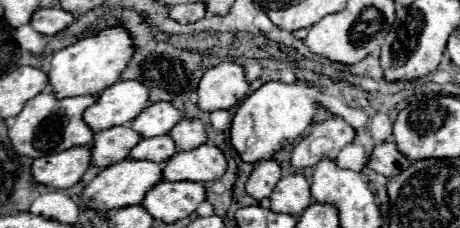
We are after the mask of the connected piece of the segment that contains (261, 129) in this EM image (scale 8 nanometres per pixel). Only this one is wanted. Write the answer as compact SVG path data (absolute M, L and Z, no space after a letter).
M267 82L251 96L247 96L237 108L229 132L231 144L237 150L239 158L243 162L255 164L259 160L269 160L277 150L293 144L313 122L313 116L321 110L321 106L315 100L317 94L319 88L309 86L305 82Z

